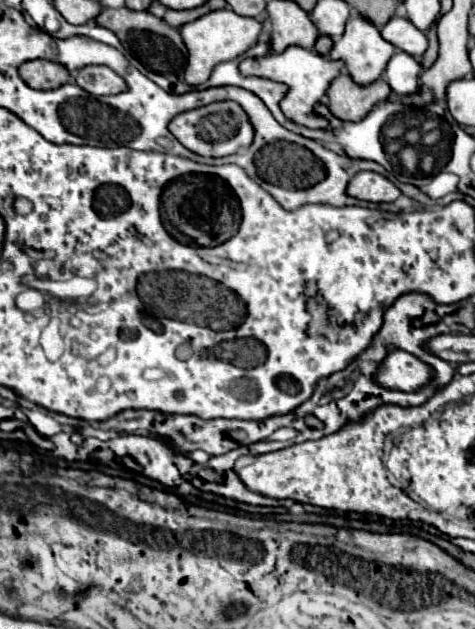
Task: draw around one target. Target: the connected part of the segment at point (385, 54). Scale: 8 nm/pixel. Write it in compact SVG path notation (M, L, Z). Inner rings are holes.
M356 16L356 18L348 20L346 32L342 34L340 40L334 42L334 46L332 46L332 50L330 50L330 58L342 60L342 62L346 64L346 70L348 70L350 78L352 78L356 84L360 84L360 86L368 86L368 84L372 84L374 80L378 80L380 74L384 72L388 60L392 58L392 54L394 54L394 46L392 46L390 42L386 42L386 40L380 36L380 30L378 30L372 22L364 20L362 16Z

